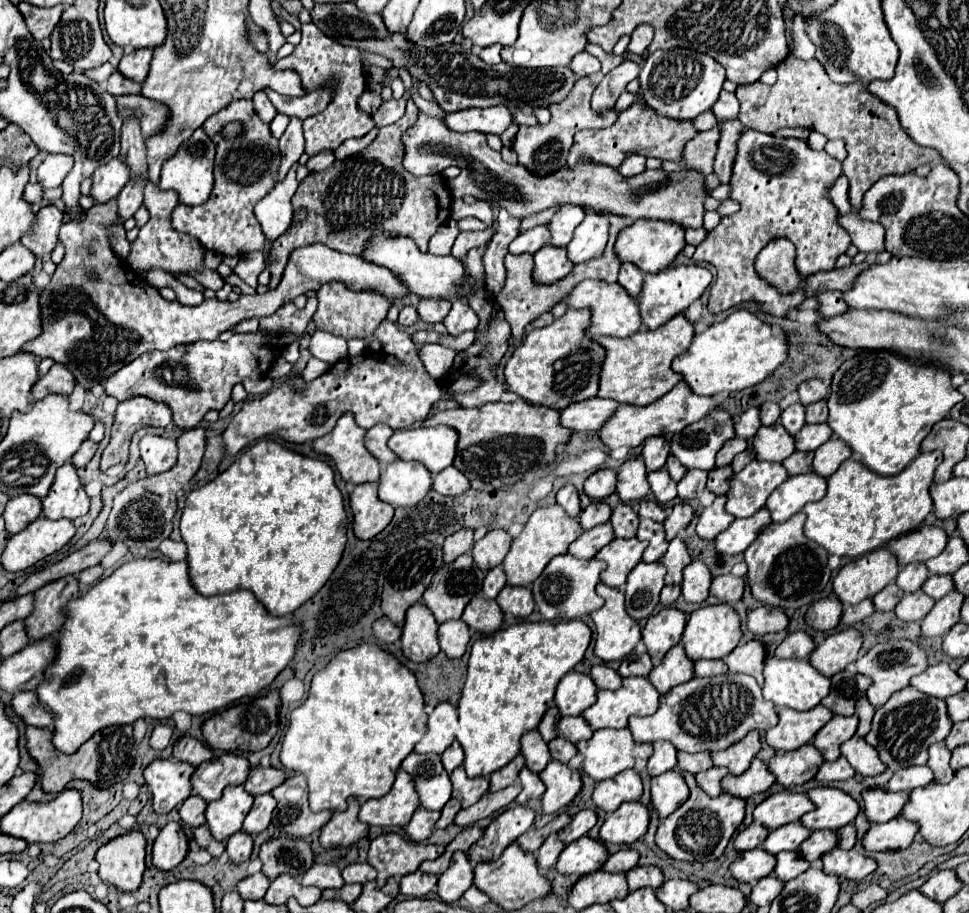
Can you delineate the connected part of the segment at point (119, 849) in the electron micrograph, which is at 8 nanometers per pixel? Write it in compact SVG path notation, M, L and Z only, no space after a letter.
M129 832L113 838L97 850L99 878L119 892L133 892L141 886L145 872L145 838L141 832Z

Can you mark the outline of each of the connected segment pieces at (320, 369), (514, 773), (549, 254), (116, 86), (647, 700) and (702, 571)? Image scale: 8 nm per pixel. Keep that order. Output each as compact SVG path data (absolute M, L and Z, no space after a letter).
M311 358L311 360L309 360L309 364L305 366L305 370L301 372L301 376L303 376L305 380L313 380L313 378L317 378L317 376L323 376L325 372L327 372L327 368L325 368L325 362Z
M521 754L515 756L505 768L501 768L501 770L497 770L497 772L491 774L491 778L489 778L489 784L491 784L489 790L491 790L491 792L497 792L497 790L501 790L501 788L511 786L511 784L517 780L517 776L519 776L519 772L521 772L523 766L525 766L523 756L521 756Z
M547 244L545 248L535 252L535 272L533 272L533 276L541 284L561 280L571 270L573 270L573 262L569 260L565 248L553 248L551 244Z
M115 72L109 82L107 82L107 90L113 94L113 96L122 96L128 94L140 94L142 84L133 82L125 76L121 76L121 72Z
M623 678L619 690L599 690L597 700L583 712L591 730L625 728L629 716L651 716L659 706L659 694L647 678Z
M693 560L683 572L683 598L687 602L703 602L709 596L711 572L701 560Z

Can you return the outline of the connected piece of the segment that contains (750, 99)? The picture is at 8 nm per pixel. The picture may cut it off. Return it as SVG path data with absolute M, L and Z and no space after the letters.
M787 58L777 66L777 82L775 84L763 84L763 82L755 82L749 86L739 86L737 88L737 98L741 102L741 112L739 112L739 120L753 130L765 132L765 134L773 134L777 128L793 128L793 126L801 126L801 128L809 128L809 130L817 130L825 136L839 136L845 144L847 144L847 158L843 160L843 174L849 178L849 198L855 210L861 208L861 200L863 194L883 176L887 174L907 174L913 172L917 166L921 164L935 164L941 162L941 154L933 148L925 148L919 144L913 144L913 140L909 140L909 136L905 136L905 130L901 128L899 116L897 112L893 112L893 108L889 108L889 104L877 100L861 82L853 82L853 84L837 84L829 78L829 74L825 72L825 68L821 68L821 62L817 62L815 58L805 62L799 58Z

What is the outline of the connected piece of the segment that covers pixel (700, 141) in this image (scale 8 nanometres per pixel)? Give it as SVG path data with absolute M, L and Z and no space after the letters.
M715 126L715 128L707 130L707 132L699 132L685 146L685 162L683 164L665 162L663 163L663 169L683 170L683 168L695 168L697 166L705 176L713 174L713 160L715 160L715 154L717 154L719 136L721 136L719 126Z

